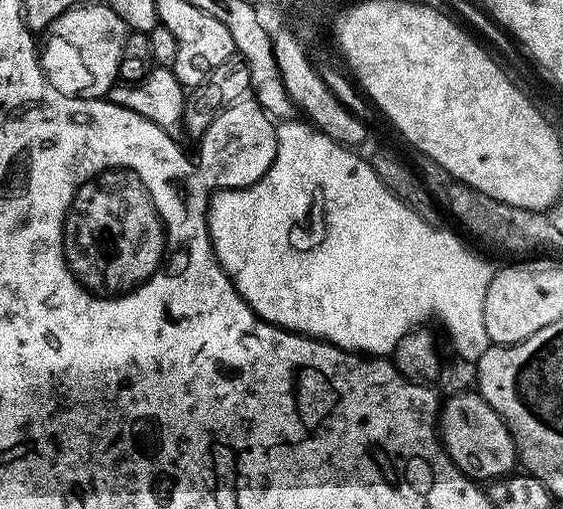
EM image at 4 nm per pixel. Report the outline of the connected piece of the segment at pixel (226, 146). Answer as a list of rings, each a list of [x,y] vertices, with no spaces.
[[[245,97],[230,105],[209,125],[199,138],[199,153],[195,155],[195,167],[197,171],[197,183],[203,189],[203,208],[208,209],[208,203],[213,193],[223,189],[243,189],[251,186],[262,177],[276,158],[277,139],[276,124],[272,118],[264,112],[260,105],[252,98]]]

